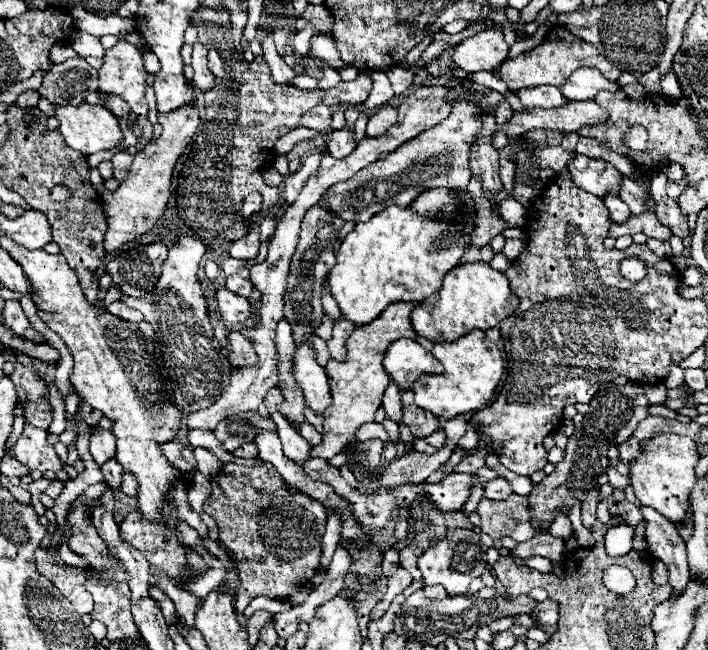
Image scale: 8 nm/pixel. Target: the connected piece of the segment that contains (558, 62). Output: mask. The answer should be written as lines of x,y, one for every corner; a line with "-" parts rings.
552,27
550,33
546,35
544,43
538,45
534,51
526,53
526,55
518,55
512,61
506,61
500,67
500,75
506,81
508,89
512,93
526,89
526,87
538,87
538,85
554,85
560,87
566,83
566,79
580,67
598,67
602,71
602,75
610,81
616,81
620,77
620,69
616,65
612,65
604,55
598,53
596,47
588,45
586,41
578,39
576,35
568,33
564,27

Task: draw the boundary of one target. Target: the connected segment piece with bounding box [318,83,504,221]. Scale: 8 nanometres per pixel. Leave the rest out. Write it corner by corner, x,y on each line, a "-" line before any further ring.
460,85
460,89
456,89
456,109
452,109
446,121
436,125
432,131
428,129
428,133
420,133
416,141
400,145
400,149
396,149
396,153
390,153
386,159
364,167
356,177
332,185
320,197
318,205
344,221
368,221
390,205
408,207
420,189
430,189
432,185
466,189
470,181
468,151
482,129
480,115
486,109
494,109
500,101
504,101
504,97
484,85

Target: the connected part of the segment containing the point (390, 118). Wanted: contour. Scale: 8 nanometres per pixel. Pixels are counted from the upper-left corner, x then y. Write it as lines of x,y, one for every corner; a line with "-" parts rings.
390,105
380,107
380,109
368,119
366,137
380,137
380,135
384,135
394,123
396,123
396,109
390,107

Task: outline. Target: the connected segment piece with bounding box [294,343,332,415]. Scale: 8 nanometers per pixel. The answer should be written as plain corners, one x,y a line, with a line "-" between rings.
312,343
296,347
294,373
296,373
296,381
300,381
300,385
304,389
304,397
306,397
308,407
316,415
322,415
324,409
332,403
332,395
330,395
326,371
316,363

